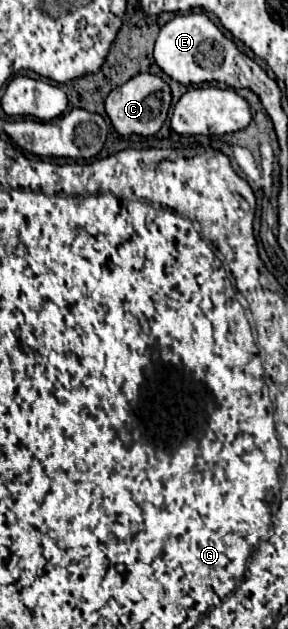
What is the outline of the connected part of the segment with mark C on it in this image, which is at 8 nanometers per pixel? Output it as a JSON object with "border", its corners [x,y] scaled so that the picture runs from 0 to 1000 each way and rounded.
{"border":[[[486,116],[438,129],[431,135],[403,138],[375,154],[368,154],[368,180],[382,183],[382,192],[396,205],[417,215],[535,215],[556,208],[583,186],[583,173],[597,164],[597,141],[576,129],[563,129],[549,119],[528,116]]]}

